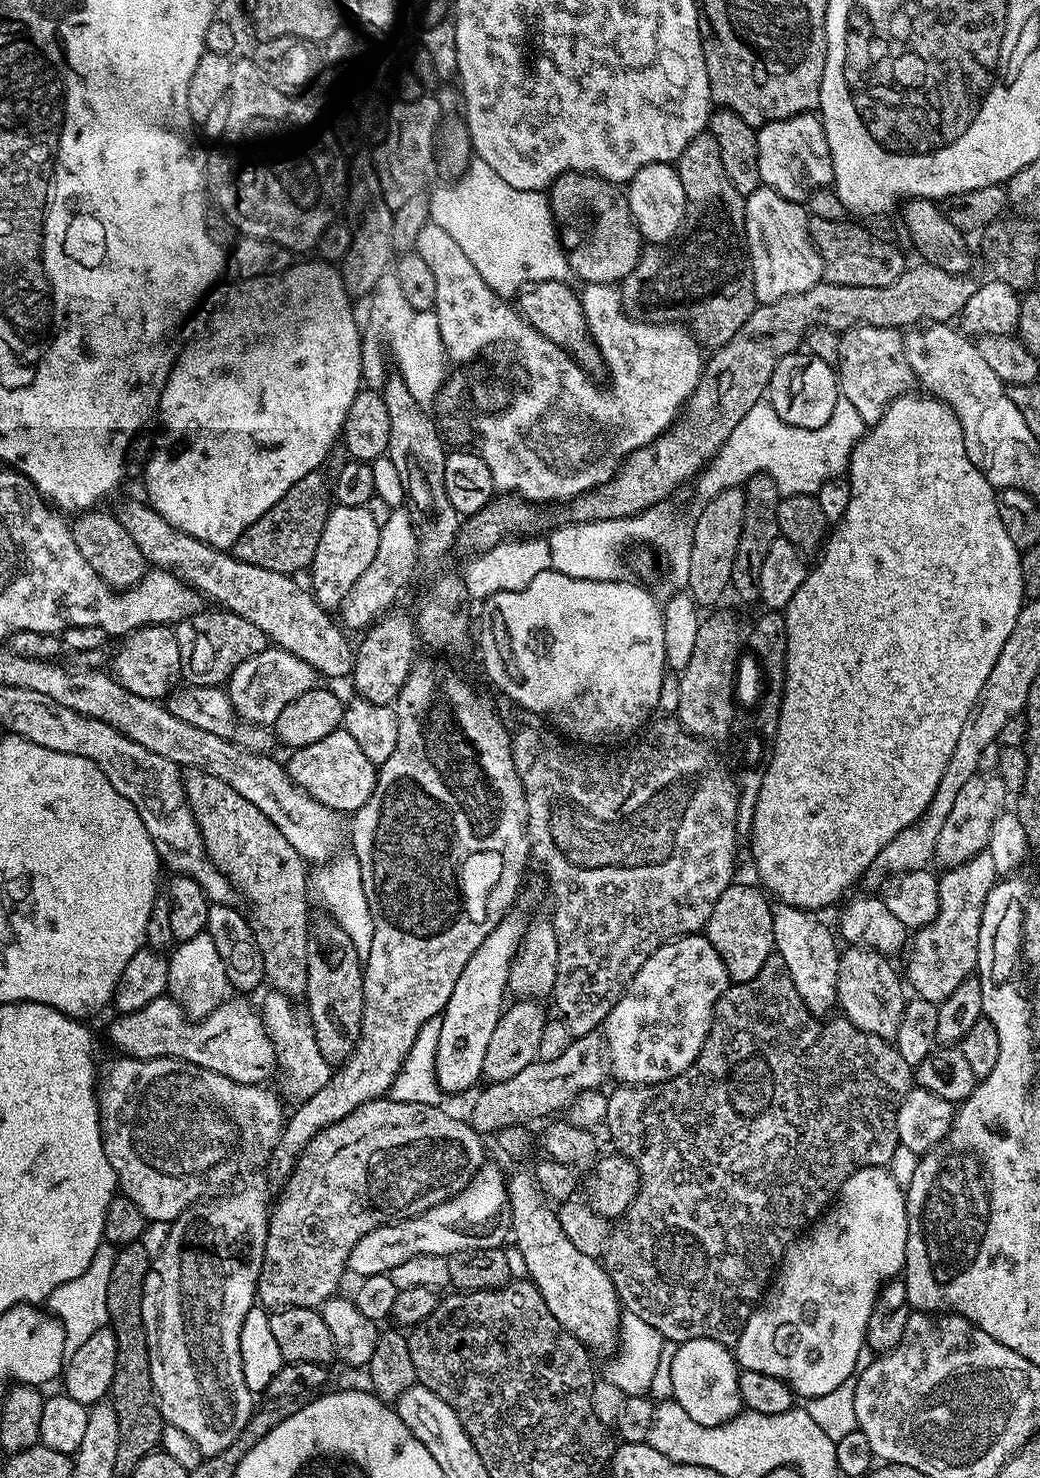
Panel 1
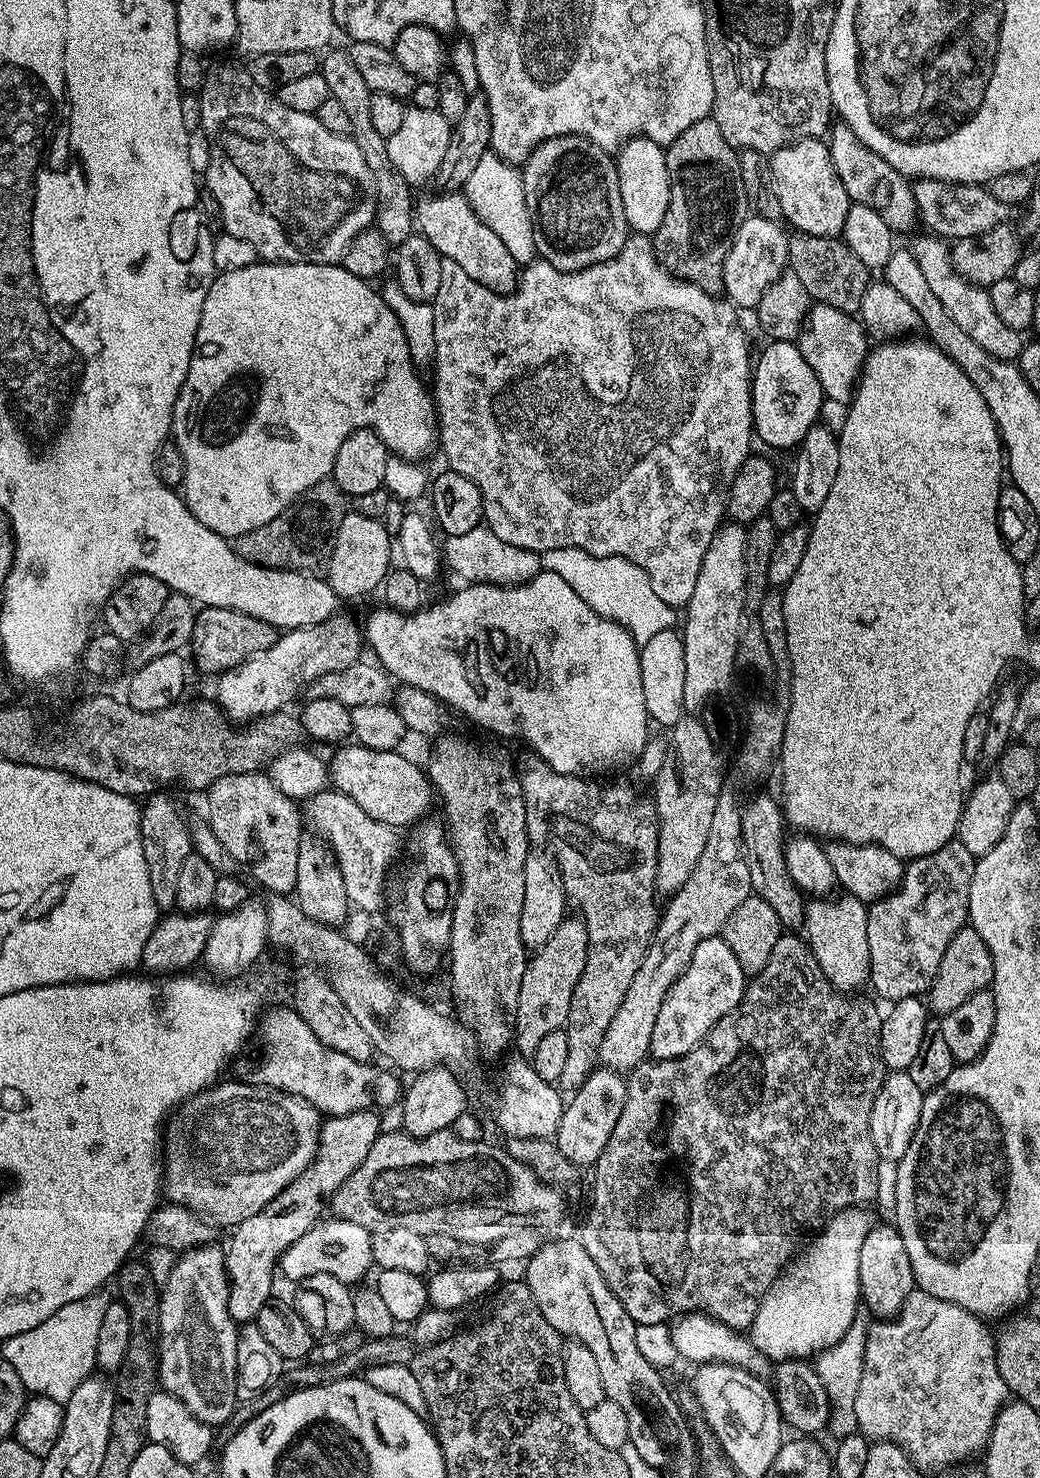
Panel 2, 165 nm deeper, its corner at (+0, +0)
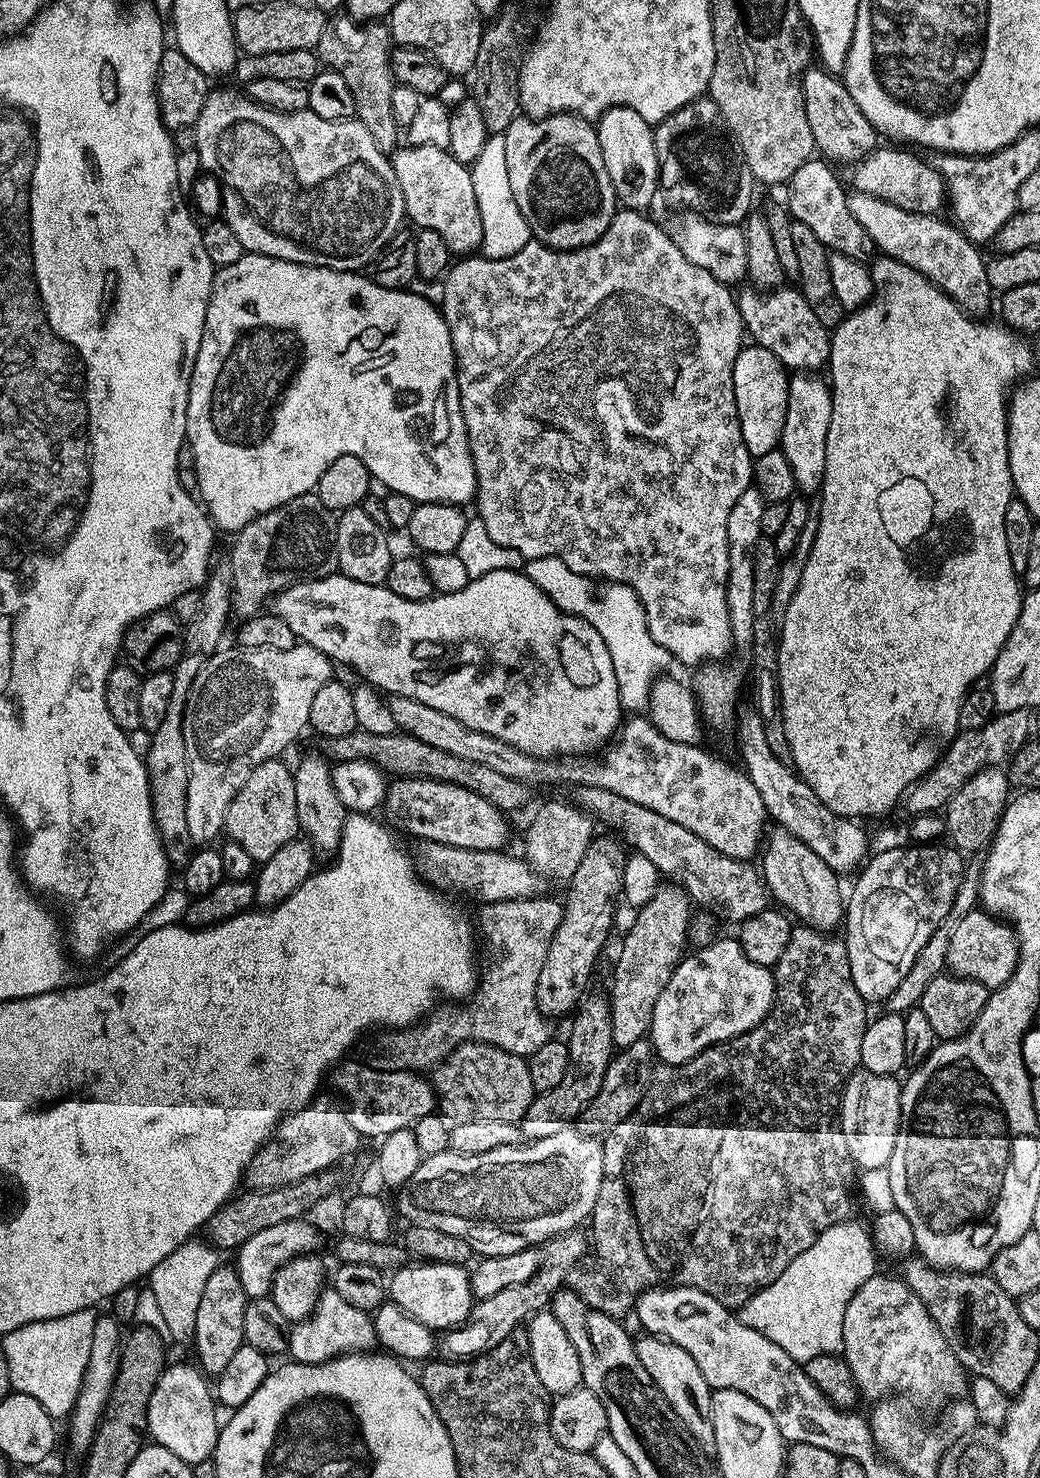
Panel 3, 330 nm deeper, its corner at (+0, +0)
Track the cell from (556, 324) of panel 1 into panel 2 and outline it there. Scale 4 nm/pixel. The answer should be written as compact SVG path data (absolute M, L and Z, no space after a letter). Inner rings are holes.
M444 190L441 196L424 196L415 201L414 224L419 235L424 236L434 250L438 250L446 260L458 262L474 282L486 286L486 290L494 290L507 296L515 292L518 283L518 265L514 254L506 250L502 238L474 214L467 195L460 190Z

